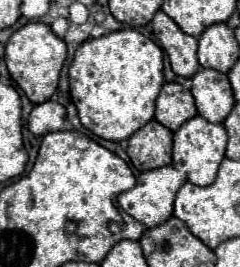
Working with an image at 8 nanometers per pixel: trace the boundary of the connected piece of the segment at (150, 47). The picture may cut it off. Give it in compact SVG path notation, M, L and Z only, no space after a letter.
M131 28L109 32L101 38L89 38L75 52L73 64L69 68L69 82L71 82L71 100L77 106L81 124L99 138L113 140L113 142L125 140L133 132L137 132L141 126L145 126L149 120L153 120L155 100L165 82L163 50L151 38Z

